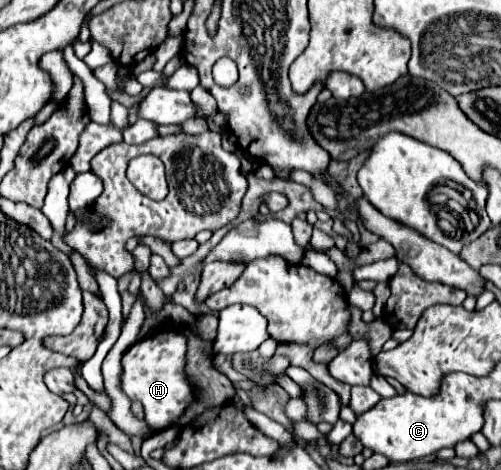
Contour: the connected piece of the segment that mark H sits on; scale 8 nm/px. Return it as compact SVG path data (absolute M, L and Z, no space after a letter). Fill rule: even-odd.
M170 320L162 322L146 338L132 344L122 356L120 390L132 400L144 406L144 420L154 430L166 430L180 420L186 408L196 400L194 384L186 374L186 344L188 336L184 330Z

